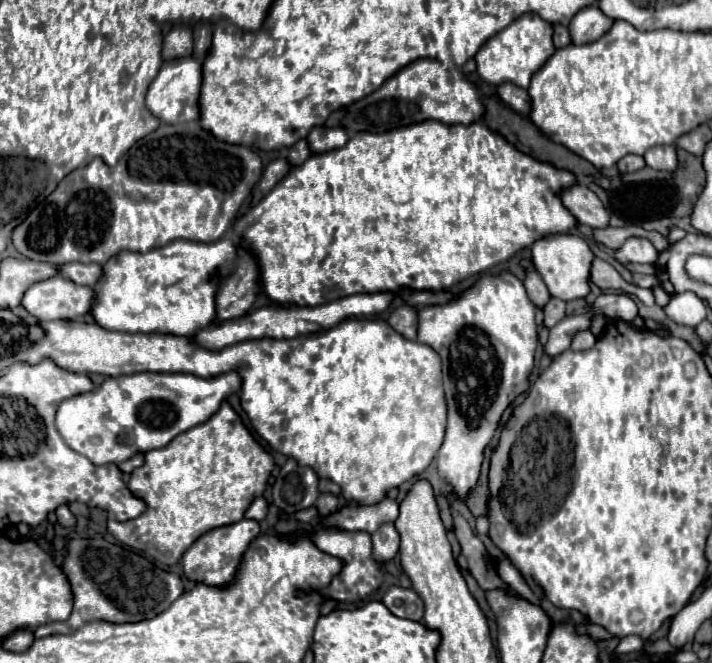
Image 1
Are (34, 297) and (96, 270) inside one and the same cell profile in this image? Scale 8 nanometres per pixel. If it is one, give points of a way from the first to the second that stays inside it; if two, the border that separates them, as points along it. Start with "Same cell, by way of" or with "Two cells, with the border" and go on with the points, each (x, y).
Two cells, with the border (57, 274), (61, 275), (62, 277), (65, 277), (66, 279), (70, 279), (70, 281), (73, 281), (78, 285), (83, 285), (84, 287), (92, 288)

